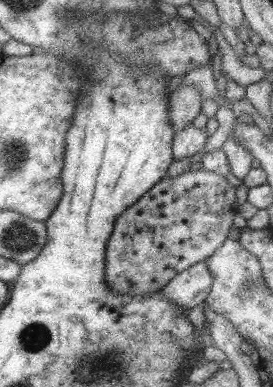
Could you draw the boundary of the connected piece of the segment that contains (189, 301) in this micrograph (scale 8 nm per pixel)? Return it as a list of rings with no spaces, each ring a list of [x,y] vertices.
[[[206,261],[197,262],[171,278],[160,292],[178,306],[190,308],[205,302],[211,291],[212,281],[213,276]]]

